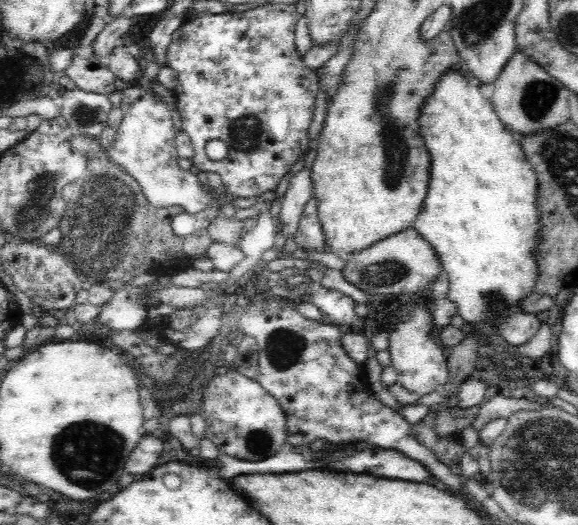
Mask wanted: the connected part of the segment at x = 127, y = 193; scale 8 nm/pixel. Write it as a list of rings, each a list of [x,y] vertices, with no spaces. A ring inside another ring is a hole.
[[[79,133],[70,139],[73,148],[86,155],[87,167],[84,176],[66,184],[62,190],[67,207],[60,224],[61,245],[64,255],[82,278],[92,282],[108,279],[130,282],[146,270],[176,274],[186,267],[169,266],[165,260],[167,252],[183,252],[187,256],[186,266],[192,267],[193,261],[213,244],[206,228],[199,227],[183,240],[175,236],[171,222],[183,209],[178,206],[150,206],[138,181],[122,166],[112,162],[94,137]]]

